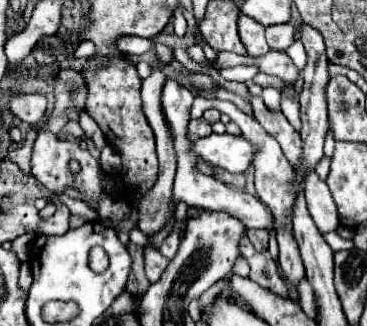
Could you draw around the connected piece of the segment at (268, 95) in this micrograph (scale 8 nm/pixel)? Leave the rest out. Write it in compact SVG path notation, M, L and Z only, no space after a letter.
M263 89L263 101L267 109L271 111L281 111L281 93L277 89Z

